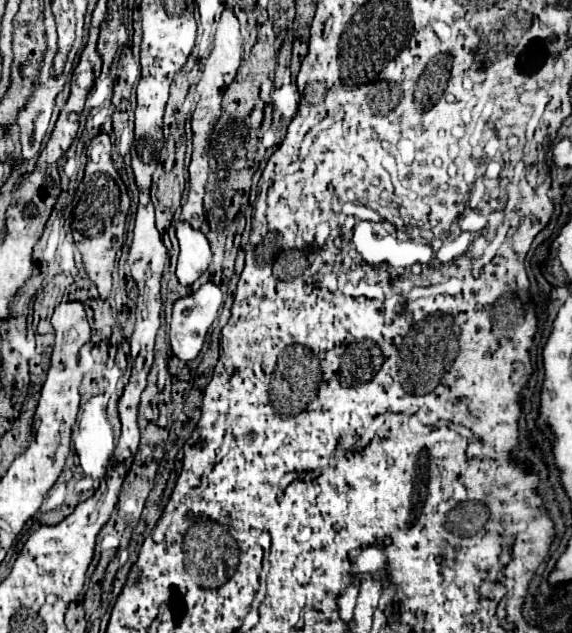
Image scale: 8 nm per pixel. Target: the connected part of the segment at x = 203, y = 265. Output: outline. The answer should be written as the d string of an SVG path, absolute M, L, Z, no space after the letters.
M187 221L177 223L177 239L181 247L177 261L179 283L193 285L211 263L209 241L201 229L193 229Z

